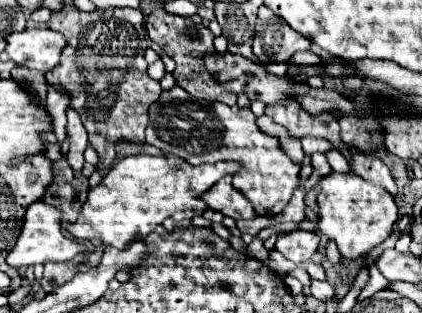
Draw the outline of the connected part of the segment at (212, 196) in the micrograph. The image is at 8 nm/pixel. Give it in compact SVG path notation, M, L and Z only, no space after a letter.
M224 176L216 186L212 186L206 194L202 194L202 200L210 204L210 208L222 212L224 216L230 216L234 220L250 220L256 218L254 206L232 186L232 176Z

